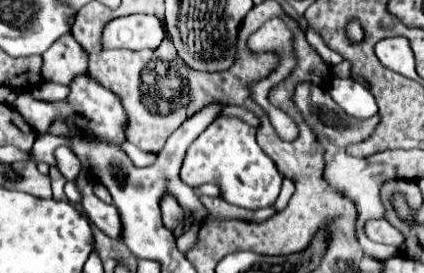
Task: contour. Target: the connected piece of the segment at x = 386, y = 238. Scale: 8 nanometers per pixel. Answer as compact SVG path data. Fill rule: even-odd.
M371 220L371 222L367 222L365 232L367 232L367 236L371 240L381 242L381 244L393 244L393 246L401 248L401 244L405 242L403 234L395 226L391 226L387 220Z

